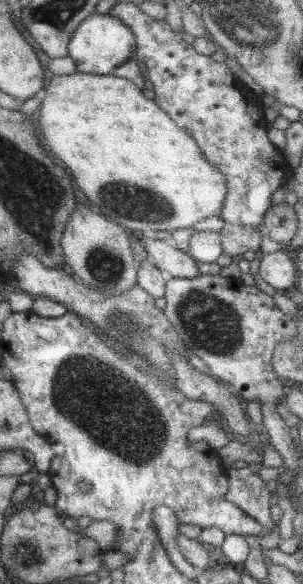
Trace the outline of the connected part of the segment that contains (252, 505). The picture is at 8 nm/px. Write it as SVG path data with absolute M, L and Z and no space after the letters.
M249 466L232 468L227 471L228 489L222 496L227 502L235 506L256 520L261 526L272 529L277 522L271 520L269 513L269 491L257 472L251 471Z

